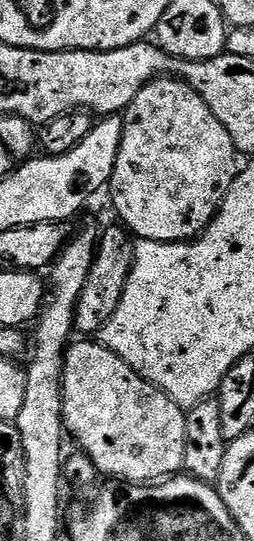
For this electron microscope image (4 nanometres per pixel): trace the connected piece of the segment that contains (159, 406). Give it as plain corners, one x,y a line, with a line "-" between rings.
98,340
73,341
64,353
62,408
65,431
96,466
101,475
120,484
151,484
179,475
186,456
186,411
178,408
154,384
150,384
122,356
114,356

